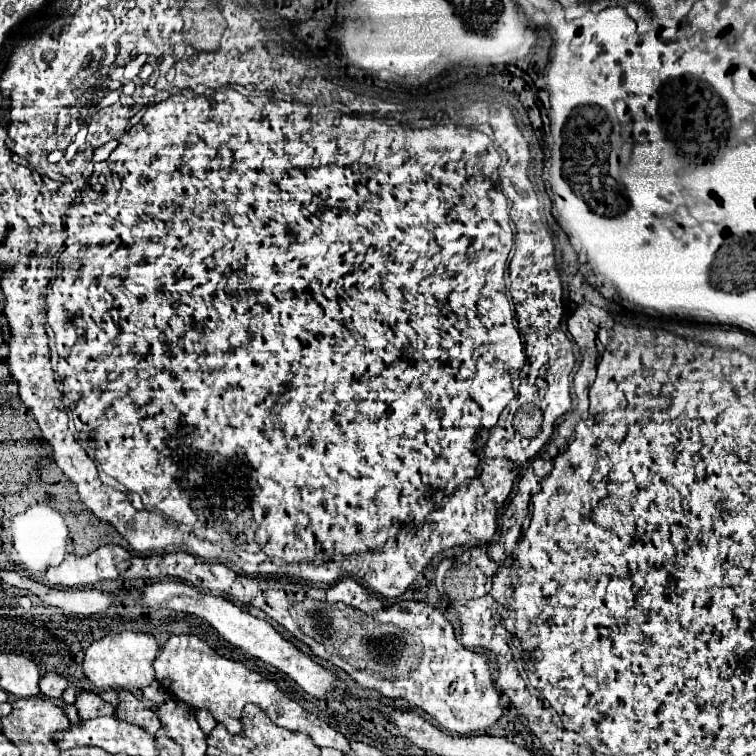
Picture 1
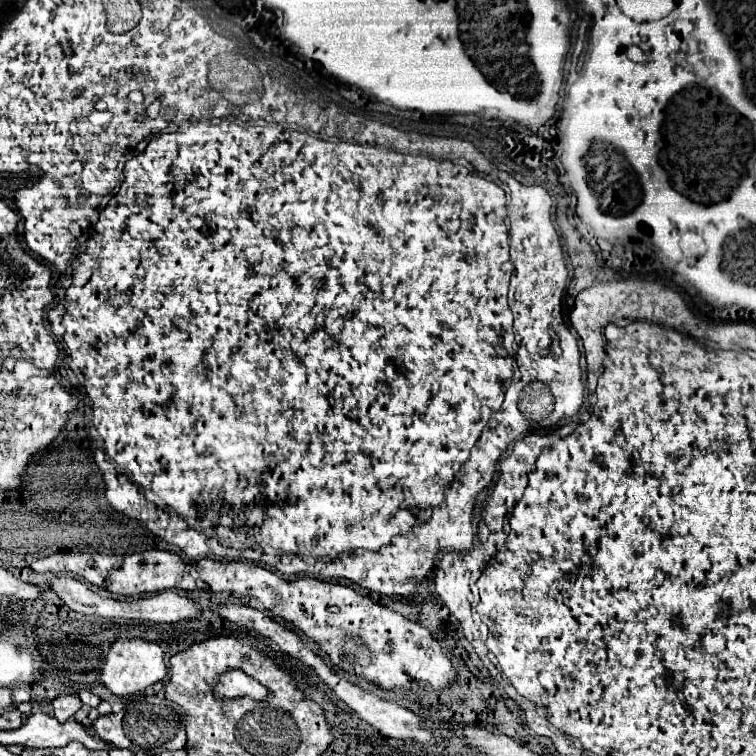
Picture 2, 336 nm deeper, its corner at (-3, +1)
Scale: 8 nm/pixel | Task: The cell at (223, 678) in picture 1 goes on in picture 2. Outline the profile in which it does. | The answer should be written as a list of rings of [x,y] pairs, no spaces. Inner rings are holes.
[[[228,669],[220,673],[218,683],[212,685],[216,699],[238,699],[238,697],[250,697],[250,699],[268,699],[270,691],[262,683],[258,683],[254,677],[246,675],[240,669]]]

